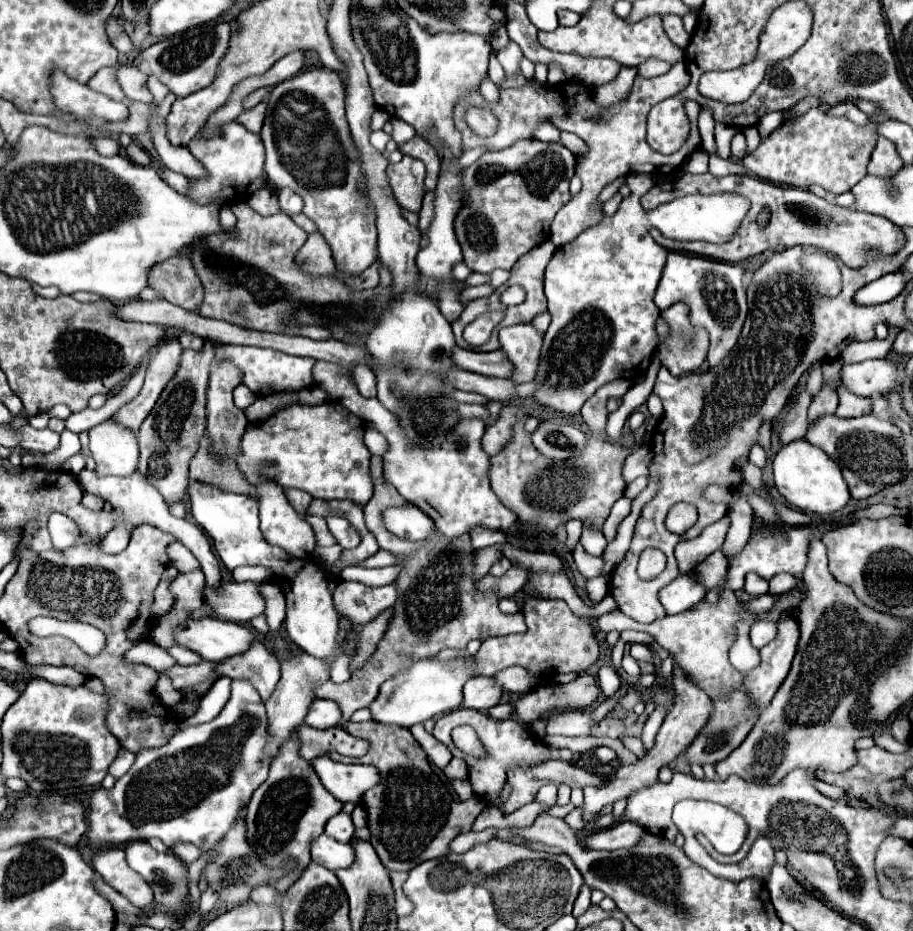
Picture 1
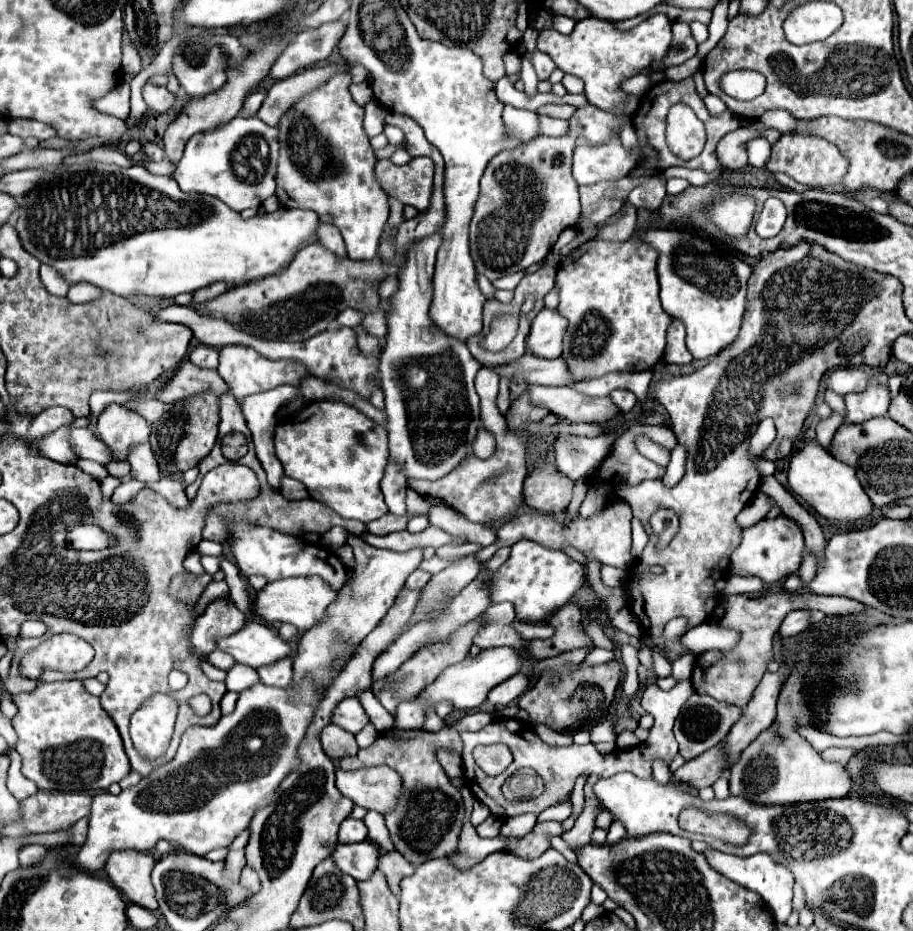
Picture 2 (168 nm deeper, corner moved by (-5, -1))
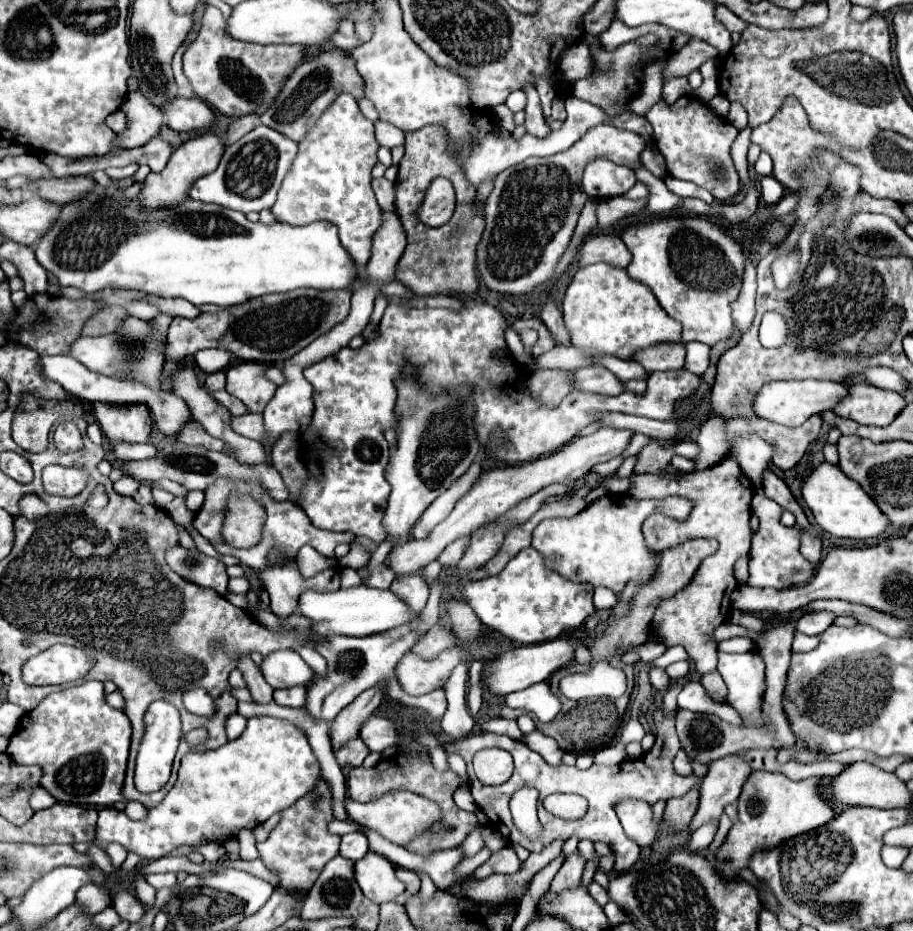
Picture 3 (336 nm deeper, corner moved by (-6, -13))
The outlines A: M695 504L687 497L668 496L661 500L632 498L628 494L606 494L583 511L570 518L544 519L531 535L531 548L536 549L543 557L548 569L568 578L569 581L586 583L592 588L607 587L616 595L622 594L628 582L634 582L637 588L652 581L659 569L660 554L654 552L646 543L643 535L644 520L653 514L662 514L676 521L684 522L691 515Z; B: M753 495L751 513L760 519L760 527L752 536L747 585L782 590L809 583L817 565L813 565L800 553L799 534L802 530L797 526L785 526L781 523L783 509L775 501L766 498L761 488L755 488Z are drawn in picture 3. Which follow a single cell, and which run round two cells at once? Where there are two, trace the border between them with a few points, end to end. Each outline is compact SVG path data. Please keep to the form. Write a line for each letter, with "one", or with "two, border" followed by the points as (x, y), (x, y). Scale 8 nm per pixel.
A: one
B: one

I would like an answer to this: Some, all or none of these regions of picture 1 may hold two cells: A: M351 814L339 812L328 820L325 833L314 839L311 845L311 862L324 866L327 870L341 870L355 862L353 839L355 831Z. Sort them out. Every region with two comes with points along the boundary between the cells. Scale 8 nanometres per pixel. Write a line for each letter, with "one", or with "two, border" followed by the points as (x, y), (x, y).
A: two, border (324, 833), (338, 841), (350, 843)

